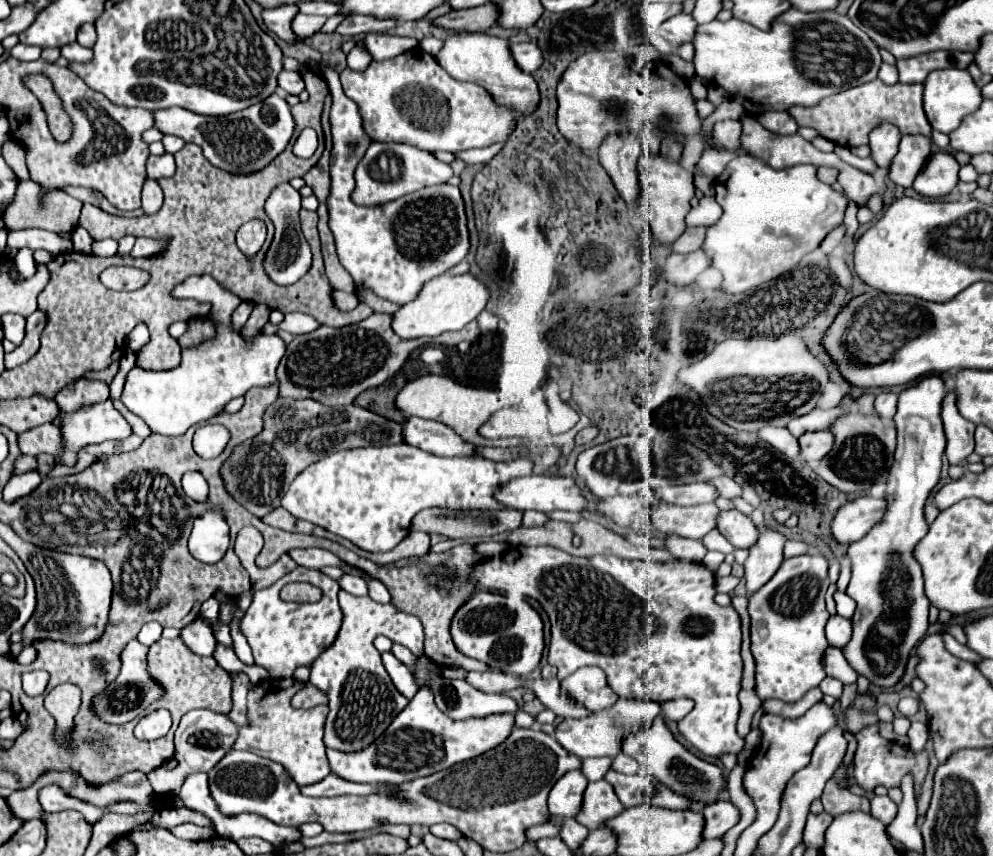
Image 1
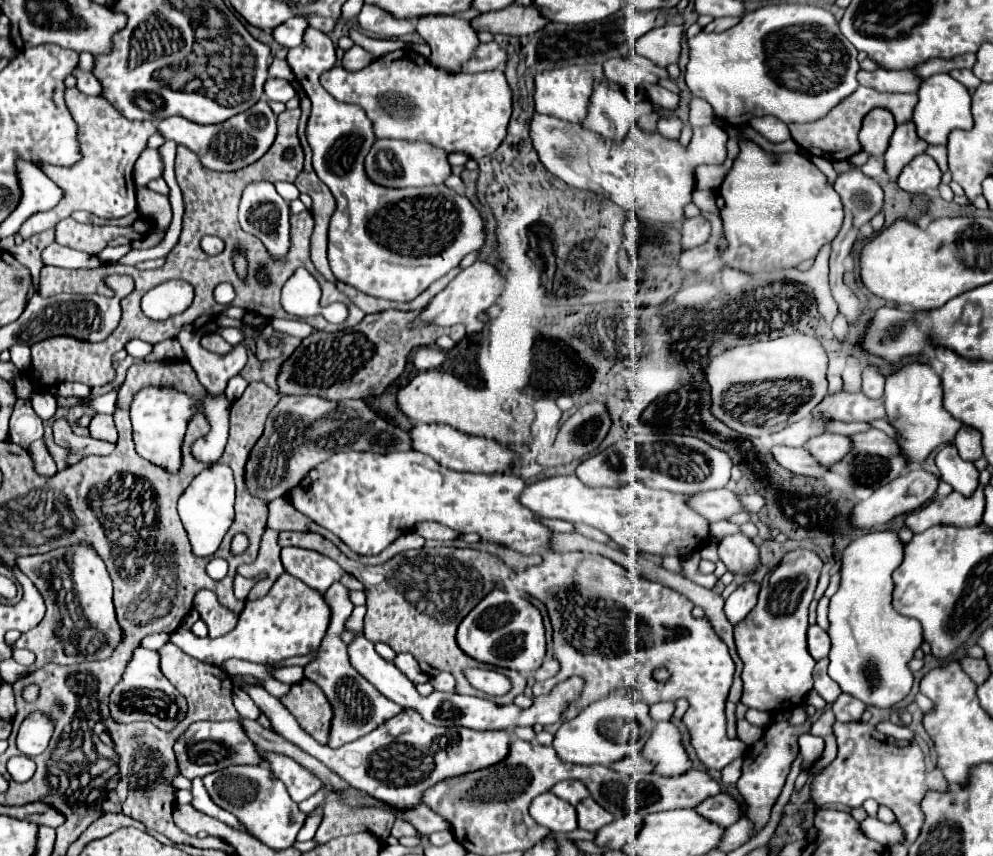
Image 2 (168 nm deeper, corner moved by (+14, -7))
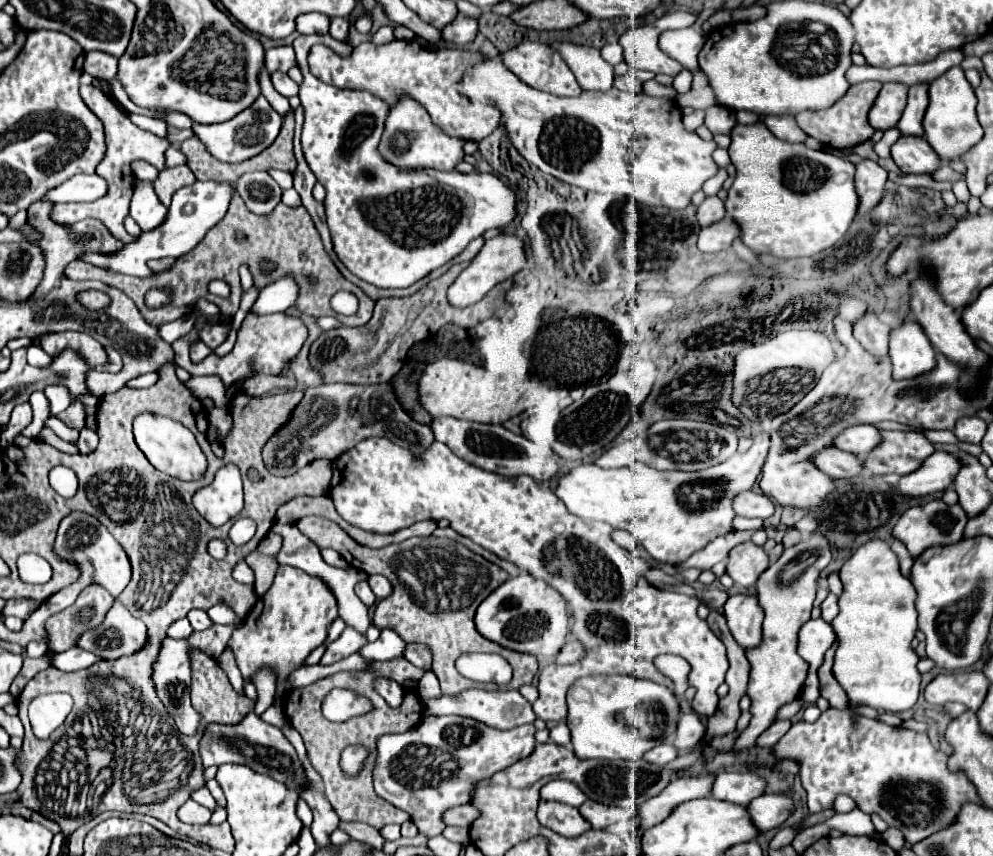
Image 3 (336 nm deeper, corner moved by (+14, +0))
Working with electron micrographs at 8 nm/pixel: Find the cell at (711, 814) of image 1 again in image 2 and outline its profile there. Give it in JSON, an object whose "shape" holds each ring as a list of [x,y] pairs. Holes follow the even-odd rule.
{"shape":[[[726,792],[706,798],[702,804],[698,804],[696,810],[698,814],[702,814],[704,818],[710,818],[712,822],[720,822],[720,826],[724,828],[728,828],[740,818],[740,802]]]}

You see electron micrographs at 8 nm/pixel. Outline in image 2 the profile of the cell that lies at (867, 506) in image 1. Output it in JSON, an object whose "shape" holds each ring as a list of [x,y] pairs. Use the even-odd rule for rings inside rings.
{"shape":[[[916,468],[916,470],[910,470],[906,472],[904,476],[888,482],[886,486],[878,488],[868,500],[860,502],[856,508],[854,508],[854,522],[858,522],[858,526],[880,526],[888,520],[892,520],[894,516],[900,516],[900,514],[906,514],[906,512],[914,512],[918,508],[922,508],[934,494],[936,494],[936,488],[938,488],[938,478],[922,468]]]}

